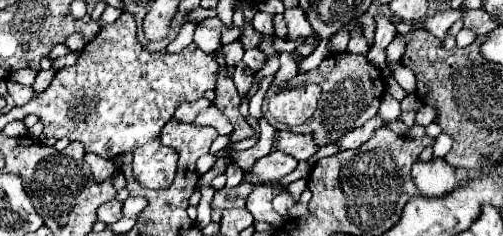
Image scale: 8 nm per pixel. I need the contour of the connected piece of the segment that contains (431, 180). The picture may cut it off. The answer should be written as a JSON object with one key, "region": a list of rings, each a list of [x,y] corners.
{"region":[[[442,157],[430,161],[418,159],[412,165],[412,181],[422,195],[442,197],[456,187],[456,169],[452,169]]]}

